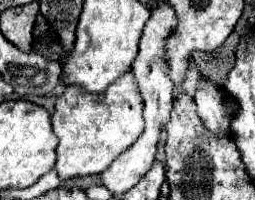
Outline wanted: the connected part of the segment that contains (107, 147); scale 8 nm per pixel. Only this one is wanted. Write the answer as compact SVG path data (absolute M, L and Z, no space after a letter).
M128 73L124 79L118 79L108 87L108 91L100 95L88 95L86 91L76 91L76 87L64 89L64 93L56 101L56 109L52 113L52 127L56 137L60 139L58 143L58 161L54 165L58 177L62 179L76 179L76 177L88 177L88 175L98 175L110 167L110 163L126 151L144 131L144 119L142 119L142 99L140 93L136 91L136 81Z

